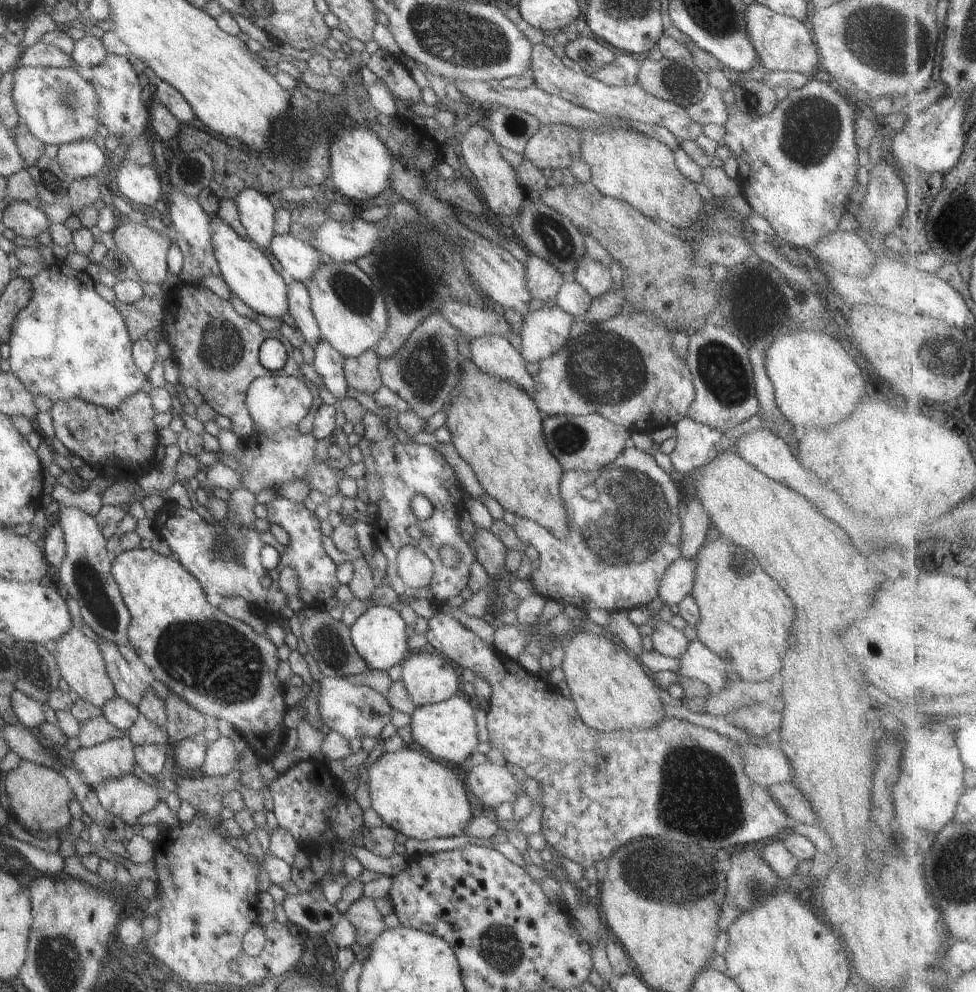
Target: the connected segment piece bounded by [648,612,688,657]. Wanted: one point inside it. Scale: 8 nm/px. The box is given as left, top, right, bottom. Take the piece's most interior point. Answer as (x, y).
(668, 641)

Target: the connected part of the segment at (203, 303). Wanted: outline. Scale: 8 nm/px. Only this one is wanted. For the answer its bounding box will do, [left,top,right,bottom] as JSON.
[160,283,276,438]

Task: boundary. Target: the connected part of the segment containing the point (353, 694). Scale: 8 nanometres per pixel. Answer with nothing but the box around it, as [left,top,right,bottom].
[317,678,390,741]

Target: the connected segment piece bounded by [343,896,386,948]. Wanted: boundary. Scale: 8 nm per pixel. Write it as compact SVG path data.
M361 896L349 904L343 916L354 926L355 942L363 948L369 946L381 931L383 926L382 916L375 909L373 899Z

